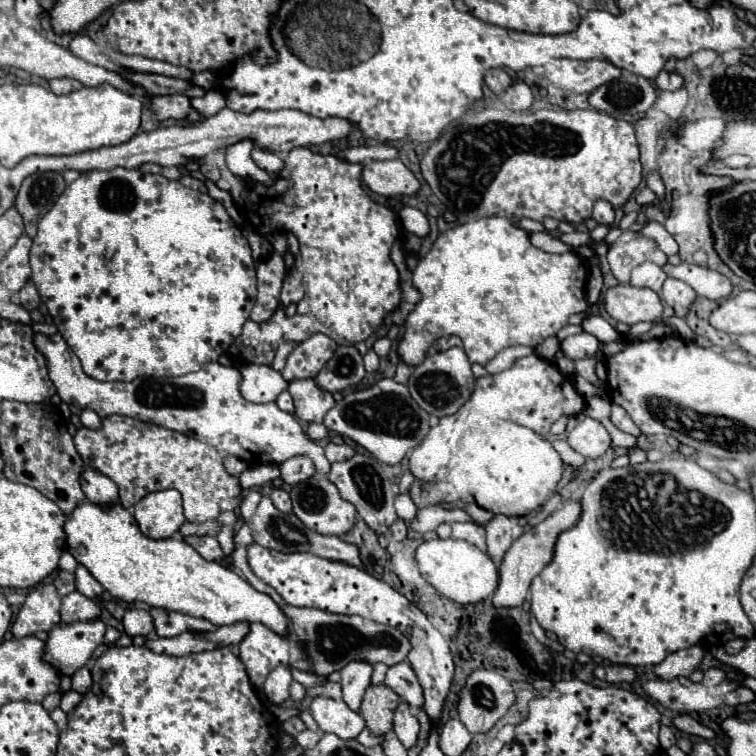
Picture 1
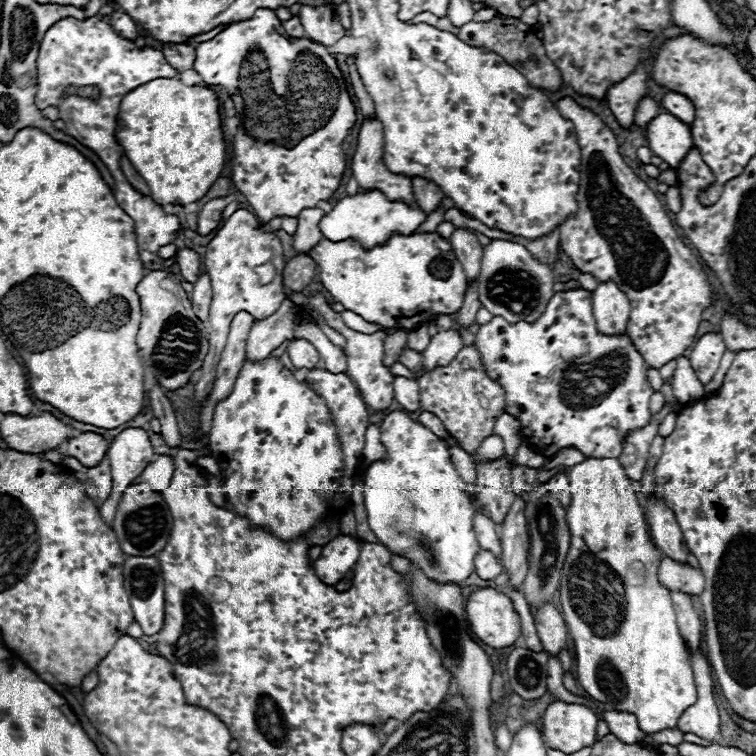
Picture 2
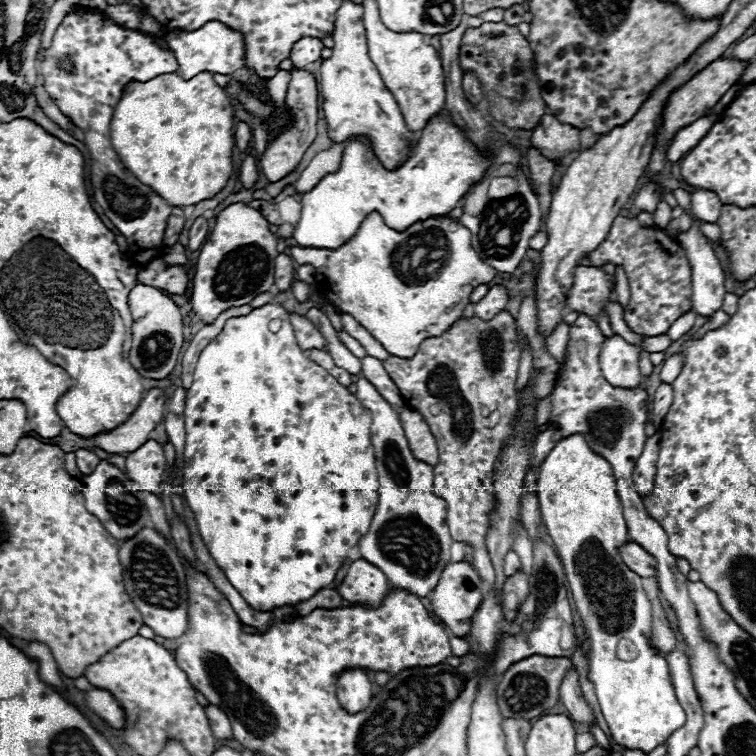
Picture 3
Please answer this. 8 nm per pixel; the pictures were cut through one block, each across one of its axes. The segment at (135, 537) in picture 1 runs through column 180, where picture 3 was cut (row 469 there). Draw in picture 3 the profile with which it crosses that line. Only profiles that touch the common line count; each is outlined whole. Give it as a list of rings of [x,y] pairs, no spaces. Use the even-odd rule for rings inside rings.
[[[582,434],[562,438],[552,448],[552,452],[546,456],[546,460],[542,462],[538,470],[536,494],[538,494],[542,522],[564,564],[564,572],[566,572],[570,592],[574,596],[576,612],[580,614],[580,620],[590,640],[588,680],[596,688],[600,710],[610,728],[610,738],[612,742],[620,746],[626,746],[630,750],[642,750],[648,754],[656,746],[664,744],[666,738],[684,724],[686,714],[674,694],[674,686],[668,672],[668,662],[652,646],[652,640],[650,640],[652,638],[652,610],[650,610],[650,600],[646,598],[646,592],[642,588],[642,578],[636,572],[632,572],[620,556],[620,546],[626,544],[630,538],[628,538],[628,528],[622,516],[622,504],[614,490],[612,466],[602,456],[590,450]]]

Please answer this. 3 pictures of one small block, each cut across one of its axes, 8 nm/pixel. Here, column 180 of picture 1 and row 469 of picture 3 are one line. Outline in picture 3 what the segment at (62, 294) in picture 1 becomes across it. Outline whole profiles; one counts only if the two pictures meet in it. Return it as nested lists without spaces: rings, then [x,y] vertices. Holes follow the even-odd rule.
[[[266,304],[254,308],[246,316],[230,318],[224,330],[202,350],[194,382],[186,392],[186,448],[184,448],[184,494],[196,516],[198,532],[212,554],[214,562],[224,570],[228,582],[240,590],[242,598],[256,610],[274,610],[280,606],[294,606],[296,602],[312,598],[318,590],[328,588],[340,566],[344,564],[348,550],[358,544],[358,540],[368,532],[376,504],[378,504],[378,474],[374,466],[374,452],[370,446],[370,414],[360,406],[354,394],[342,386],[324,368],[312,362],[304,350],[300,350],[294,328],[290,324],[290,312],[282,304]]]

